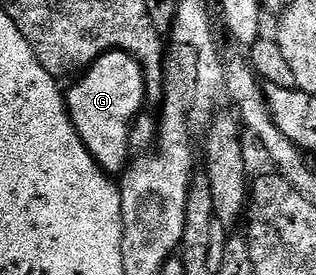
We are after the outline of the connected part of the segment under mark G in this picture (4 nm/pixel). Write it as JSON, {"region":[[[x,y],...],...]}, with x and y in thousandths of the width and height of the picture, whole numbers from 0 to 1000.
{"region":[[[329,193],[244,295],[253,298],[209,338],[222,433],[320,615],[345,636],[377,633],[411,585],[405,509],[418,447],[462,382],[449,244],[408,193]]]}

